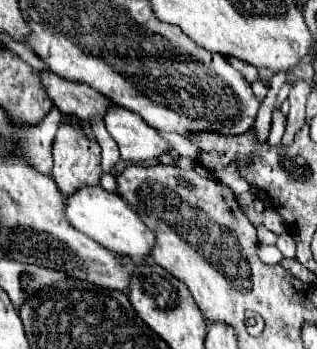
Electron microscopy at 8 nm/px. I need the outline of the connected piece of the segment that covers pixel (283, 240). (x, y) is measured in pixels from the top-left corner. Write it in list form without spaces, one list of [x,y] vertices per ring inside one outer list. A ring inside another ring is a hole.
[[[288,233],[278,235],[276,247],[284,253],[284,257],[286,257],[286,259],[294,259],[294,255],[296,255],[296,241],[294,241]]]

